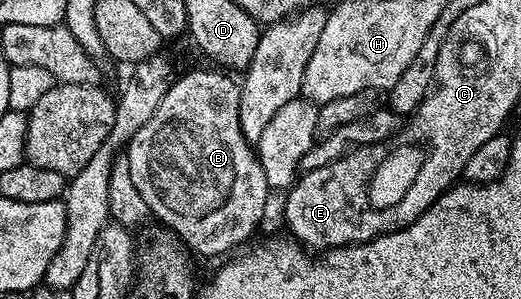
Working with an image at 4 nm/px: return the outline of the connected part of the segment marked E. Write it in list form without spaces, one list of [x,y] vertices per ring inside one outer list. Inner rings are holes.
[[[371,145],[345,153],[336,161],[325,163],[325,167],[307,169],[286,190],[287,202],[283,205],[286,232],[297,239],[300,245],[311,251],[326,251],[339,249],[343,245],[361,245],[384,233],[396,233],[415,222],[433,201],[457,181],[455,176],[445,173],[445,165],[425,165],[425,180],[421,179],[405,189],[403,203],[393,213],[367,213],[365,199],[355,191],[355,181],[361,181],[359,173],[361,165],[367,163],[367,155],[371,155]]]

